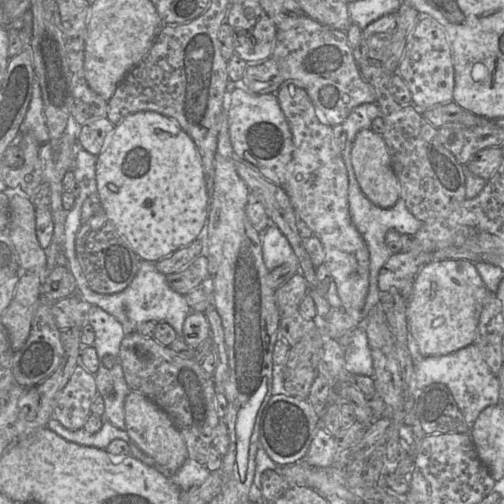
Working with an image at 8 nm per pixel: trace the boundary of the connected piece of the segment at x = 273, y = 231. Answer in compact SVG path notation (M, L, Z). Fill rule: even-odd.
M274 224L261 233L263 260L269 271L283 264L298 266L298 259L289 241Z

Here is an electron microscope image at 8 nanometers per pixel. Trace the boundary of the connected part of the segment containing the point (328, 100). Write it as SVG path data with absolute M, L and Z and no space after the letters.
M301 15L290 29L277 30L272 58L278 64L284 82L298 81L320 116L331 127L341 125L355 107L376 103L376 94L362 77L344 31Z

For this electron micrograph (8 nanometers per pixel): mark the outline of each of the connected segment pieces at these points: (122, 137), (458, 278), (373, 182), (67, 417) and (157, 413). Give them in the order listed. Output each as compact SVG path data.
M154 111L126 116L117 124L96 161L97 194L103 212L143 261L156 263L198 239L208 220L204 168L192 138L173 119Z
M449 259L424 265L407 299L408 328L416 351L423 357L442 356L472 344L488 292L470 261Z
M371 129L359 131L352 145L351 162L362 192L373 204L380 208L390 208L397 202L400 198L400 185L381 135Z
M77 365L56 399L53 417L69 430L83 428L97 394L95 375Z
M131 390L124 401L126 432L136 446L171 472L177 471L188 457L185 442L168 414L145 395Z

